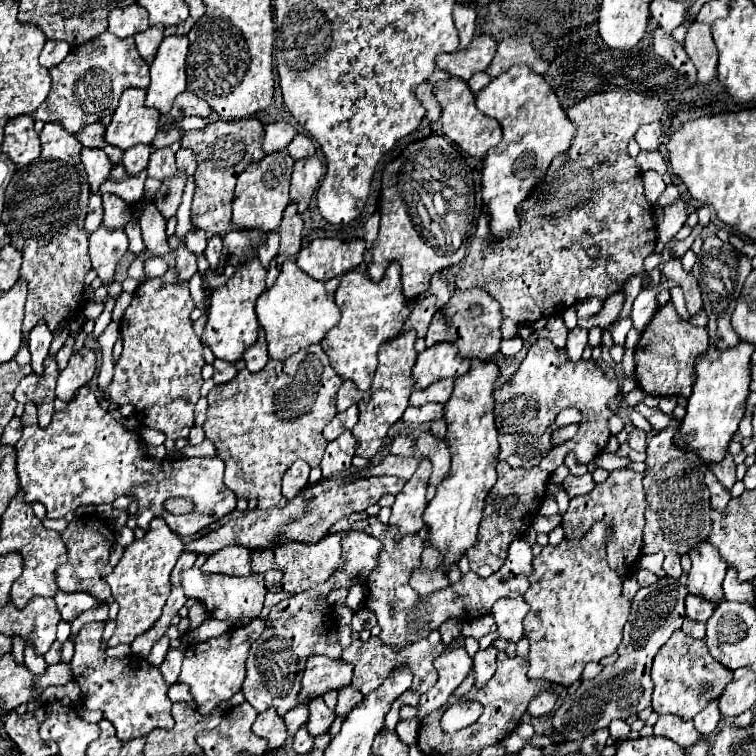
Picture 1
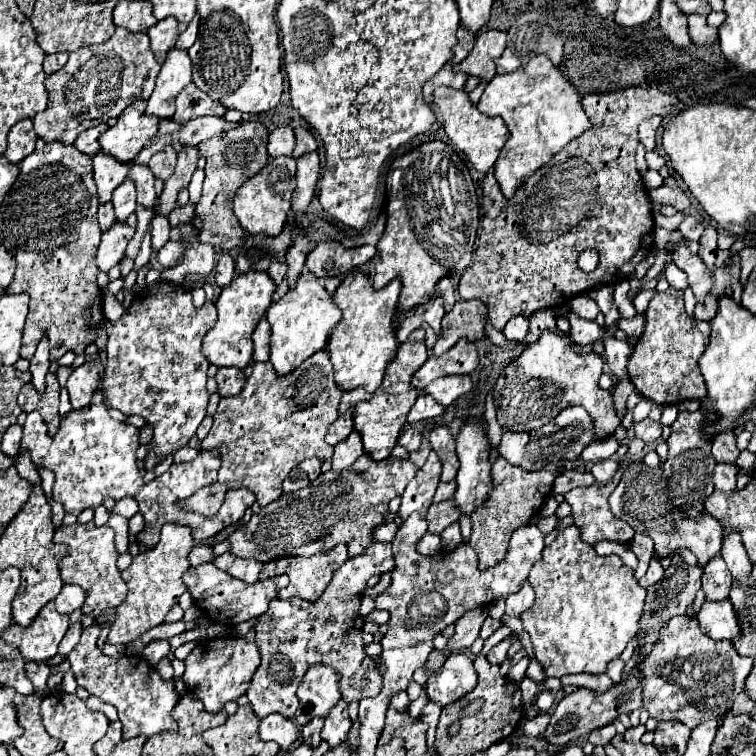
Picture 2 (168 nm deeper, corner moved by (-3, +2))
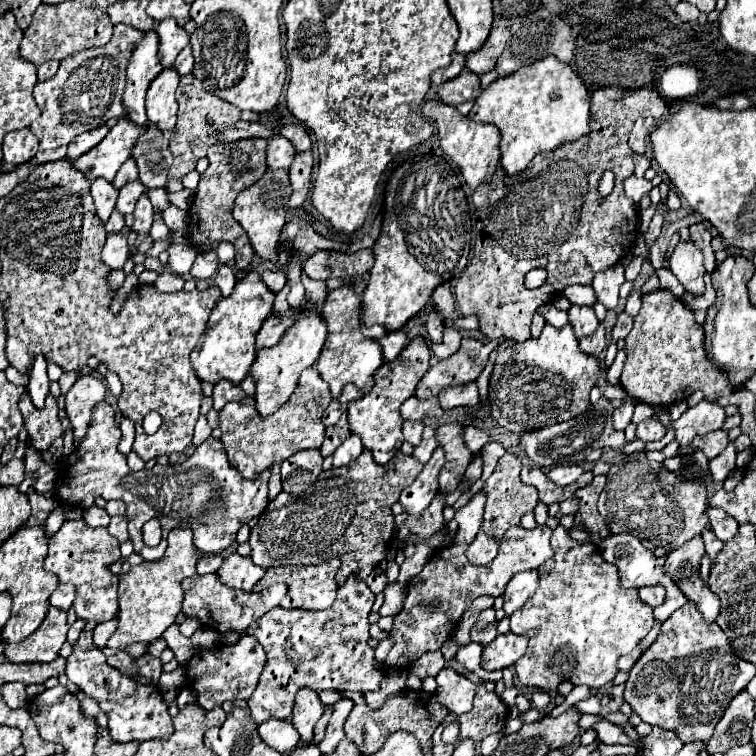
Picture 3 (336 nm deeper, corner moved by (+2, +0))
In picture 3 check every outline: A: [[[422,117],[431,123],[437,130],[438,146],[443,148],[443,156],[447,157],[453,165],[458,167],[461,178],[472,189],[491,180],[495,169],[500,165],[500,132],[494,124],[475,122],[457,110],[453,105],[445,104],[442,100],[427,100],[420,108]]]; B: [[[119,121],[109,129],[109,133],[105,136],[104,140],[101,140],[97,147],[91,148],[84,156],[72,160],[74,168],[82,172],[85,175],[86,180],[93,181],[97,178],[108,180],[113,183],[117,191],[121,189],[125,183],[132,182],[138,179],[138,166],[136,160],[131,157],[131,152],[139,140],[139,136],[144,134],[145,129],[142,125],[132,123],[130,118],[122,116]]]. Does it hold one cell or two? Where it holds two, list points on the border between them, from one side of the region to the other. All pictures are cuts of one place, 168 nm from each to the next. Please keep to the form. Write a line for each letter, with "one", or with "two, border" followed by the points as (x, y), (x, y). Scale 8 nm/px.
A: one
B: two, border (130, 157), (118, 168), (112, 179), (113, 182)

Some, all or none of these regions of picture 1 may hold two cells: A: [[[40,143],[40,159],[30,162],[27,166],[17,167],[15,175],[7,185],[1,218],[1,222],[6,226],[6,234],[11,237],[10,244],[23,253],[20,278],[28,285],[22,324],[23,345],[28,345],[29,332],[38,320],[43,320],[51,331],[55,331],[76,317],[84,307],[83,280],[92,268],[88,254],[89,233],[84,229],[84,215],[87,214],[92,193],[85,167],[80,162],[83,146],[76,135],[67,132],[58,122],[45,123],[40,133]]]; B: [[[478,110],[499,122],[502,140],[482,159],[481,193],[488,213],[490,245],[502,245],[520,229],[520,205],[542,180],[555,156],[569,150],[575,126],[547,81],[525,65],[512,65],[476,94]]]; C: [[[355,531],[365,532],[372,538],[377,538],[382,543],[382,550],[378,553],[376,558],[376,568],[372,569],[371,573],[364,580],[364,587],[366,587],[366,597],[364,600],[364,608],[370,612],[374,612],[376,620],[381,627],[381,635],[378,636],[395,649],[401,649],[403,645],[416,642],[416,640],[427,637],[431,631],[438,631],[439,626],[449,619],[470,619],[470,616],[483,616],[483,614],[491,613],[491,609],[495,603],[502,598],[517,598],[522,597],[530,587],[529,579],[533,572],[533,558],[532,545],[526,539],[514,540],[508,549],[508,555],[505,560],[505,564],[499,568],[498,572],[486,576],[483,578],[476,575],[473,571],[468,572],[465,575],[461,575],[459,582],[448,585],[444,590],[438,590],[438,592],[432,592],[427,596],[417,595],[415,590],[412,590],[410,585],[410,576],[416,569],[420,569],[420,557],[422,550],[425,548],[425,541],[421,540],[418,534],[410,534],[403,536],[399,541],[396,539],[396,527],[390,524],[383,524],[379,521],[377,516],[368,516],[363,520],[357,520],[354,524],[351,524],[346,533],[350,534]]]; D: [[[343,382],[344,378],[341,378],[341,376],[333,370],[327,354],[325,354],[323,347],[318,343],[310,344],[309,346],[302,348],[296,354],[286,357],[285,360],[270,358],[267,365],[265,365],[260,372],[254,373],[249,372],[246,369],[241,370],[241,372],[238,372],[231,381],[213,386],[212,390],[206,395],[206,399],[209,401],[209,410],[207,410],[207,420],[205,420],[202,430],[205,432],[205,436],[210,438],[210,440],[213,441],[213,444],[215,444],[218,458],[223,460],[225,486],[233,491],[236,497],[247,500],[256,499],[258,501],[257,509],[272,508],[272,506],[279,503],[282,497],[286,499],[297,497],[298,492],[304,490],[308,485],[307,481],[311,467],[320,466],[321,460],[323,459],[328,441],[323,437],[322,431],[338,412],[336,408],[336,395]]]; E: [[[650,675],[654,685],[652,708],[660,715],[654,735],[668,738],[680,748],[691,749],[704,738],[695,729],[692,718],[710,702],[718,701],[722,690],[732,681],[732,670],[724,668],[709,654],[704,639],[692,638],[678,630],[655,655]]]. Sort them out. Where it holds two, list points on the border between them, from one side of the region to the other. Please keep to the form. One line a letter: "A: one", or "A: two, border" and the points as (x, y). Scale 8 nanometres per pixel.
A: one
B: one
C: one
D: two, border (310, 467), (303, 459), (297, 459), (282, 474), (280, 484), (282, 496)
E: two, border (660, 715), (672, 713), (684, 719), (692, 719)

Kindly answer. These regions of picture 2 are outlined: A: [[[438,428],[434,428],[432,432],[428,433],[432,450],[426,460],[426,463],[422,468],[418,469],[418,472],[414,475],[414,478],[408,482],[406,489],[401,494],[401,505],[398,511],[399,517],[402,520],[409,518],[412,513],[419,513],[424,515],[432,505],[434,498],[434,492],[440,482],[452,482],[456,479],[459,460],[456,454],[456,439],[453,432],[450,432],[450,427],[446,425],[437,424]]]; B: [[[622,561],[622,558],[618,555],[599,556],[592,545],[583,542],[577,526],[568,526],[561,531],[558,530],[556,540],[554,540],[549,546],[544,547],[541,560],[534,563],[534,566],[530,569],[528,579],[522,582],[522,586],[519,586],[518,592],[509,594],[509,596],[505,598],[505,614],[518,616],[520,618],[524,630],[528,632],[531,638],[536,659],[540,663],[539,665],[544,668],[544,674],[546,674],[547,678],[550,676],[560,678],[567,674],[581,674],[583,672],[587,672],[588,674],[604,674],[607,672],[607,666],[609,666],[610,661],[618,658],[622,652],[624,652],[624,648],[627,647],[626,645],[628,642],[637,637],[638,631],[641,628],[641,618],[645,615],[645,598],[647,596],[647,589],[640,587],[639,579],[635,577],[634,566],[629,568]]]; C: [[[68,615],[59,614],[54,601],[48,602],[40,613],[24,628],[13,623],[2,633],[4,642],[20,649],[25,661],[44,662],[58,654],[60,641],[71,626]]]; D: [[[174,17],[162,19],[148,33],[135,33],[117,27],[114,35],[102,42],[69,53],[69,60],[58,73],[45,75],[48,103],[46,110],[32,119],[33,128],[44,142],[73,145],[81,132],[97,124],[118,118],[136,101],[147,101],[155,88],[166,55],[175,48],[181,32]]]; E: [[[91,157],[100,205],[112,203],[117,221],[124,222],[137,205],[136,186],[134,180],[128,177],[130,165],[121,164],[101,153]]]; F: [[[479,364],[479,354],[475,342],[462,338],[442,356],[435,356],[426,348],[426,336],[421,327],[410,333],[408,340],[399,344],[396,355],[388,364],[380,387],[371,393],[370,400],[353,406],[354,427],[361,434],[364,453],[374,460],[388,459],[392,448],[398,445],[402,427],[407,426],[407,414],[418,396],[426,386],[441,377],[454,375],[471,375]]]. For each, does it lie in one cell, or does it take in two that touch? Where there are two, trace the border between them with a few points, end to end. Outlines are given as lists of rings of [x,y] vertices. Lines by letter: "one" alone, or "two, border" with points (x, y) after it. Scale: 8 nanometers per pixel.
A: two, border (433, 449), (440, 462), (439, 479), (441, 481)
B: two, border (527, 579), (534, 593), (534, 601), (519, 617)
C: one
D: two, border (148, 33), (154, 59), (160, 64)
E: two, border (127, 177), (113, 191), (111, 202)
F: two, border (430, 352), (425, 362), (411, 376), (411, 385), (417, 391)

